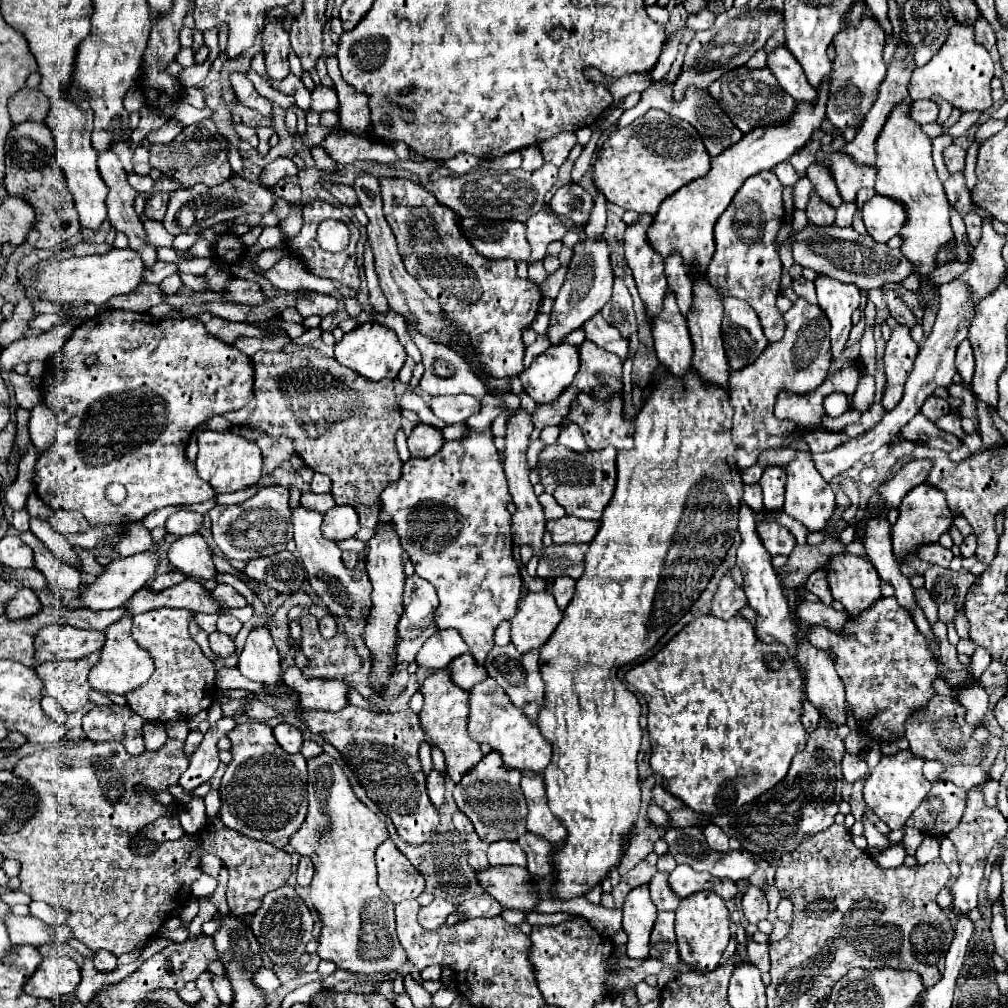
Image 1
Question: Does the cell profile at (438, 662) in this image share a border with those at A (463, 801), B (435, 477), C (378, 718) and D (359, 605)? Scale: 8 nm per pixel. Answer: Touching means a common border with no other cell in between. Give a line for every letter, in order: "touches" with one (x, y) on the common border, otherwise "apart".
A: apart
B: touches (458, 633)
C: apart
D: apart

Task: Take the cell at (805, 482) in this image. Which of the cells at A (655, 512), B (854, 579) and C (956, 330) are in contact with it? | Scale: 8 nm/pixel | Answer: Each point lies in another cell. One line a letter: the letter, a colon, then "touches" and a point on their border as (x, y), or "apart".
A: apart
B: apart
C: touches (818, 470)

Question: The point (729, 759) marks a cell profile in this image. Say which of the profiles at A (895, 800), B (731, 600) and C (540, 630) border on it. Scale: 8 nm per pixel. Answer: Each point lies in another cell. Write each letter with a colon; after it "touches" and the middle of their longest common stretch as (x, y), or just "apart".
A: apart
B: touches (722, 619)
C: apart

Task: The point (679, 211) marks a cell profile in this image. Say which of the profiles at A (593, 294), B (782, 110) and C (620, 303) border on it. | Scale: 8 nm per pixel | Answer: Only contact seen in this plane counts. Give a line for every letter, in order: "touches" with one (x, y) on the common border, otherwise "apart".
A: apart
B: touches (773, 123)
C: apart

